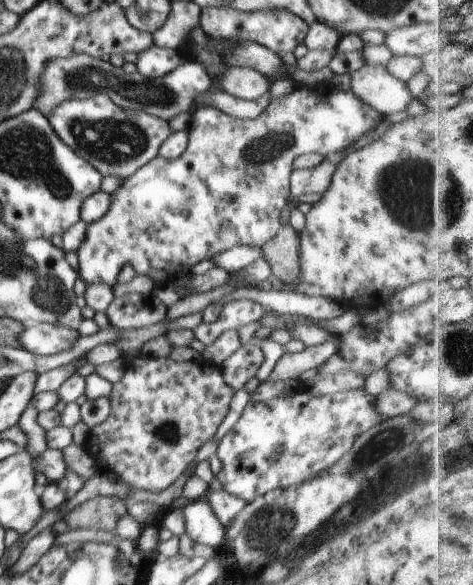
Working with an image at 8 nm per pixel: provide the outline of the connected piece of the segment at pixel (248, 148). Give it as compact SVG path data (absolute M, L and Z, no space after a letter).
M320 84L307 88L305 86L296 86L293 92L284 94L282 97L271 100L269 106L254 119L238 119L213 107L199 107L190 120L188 131L188 145L185 152L176 159L165 159L159 154L155 159L149 161L145 166L136 170L127 179L123 179L121 186L110 194L111 204L110 209L98 221L87 225L87 232L83 242L76 250L78 258L78 273L86 284L103 283L112 287L117 283L117 276L125 264L131 264L135 272L139 276L151 277L155 283L167 284L171 280L179 277L178 272L189 271L201 261L214 257L220 252L225 252L234 246L247 244L247 246L262 247L268 240L271 240L280 229L279 217L281 210L285 208L287 197L290 194L290 174L292 173L293 160L301 154L317 152L324 157L335 154L341 149L347 149L353 145L369 130L373 130L379 126L381 122L381 114L378 113L372 106L365 104L359 100L352 91L341 91L335 89L331 84Z

